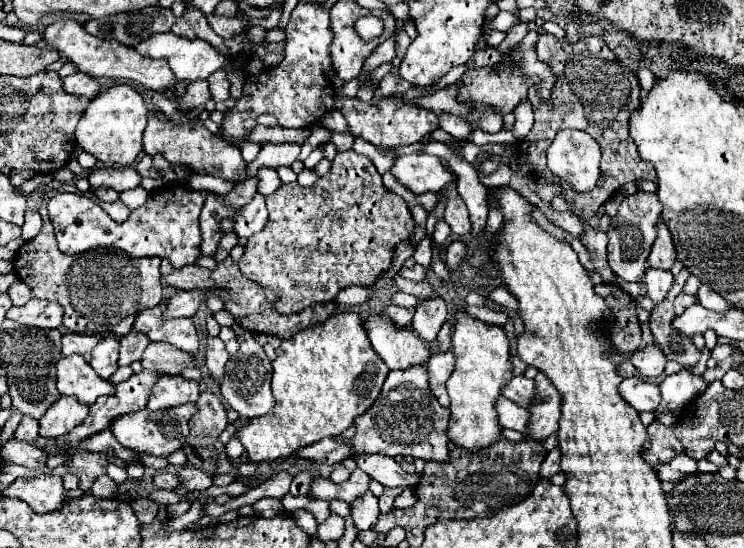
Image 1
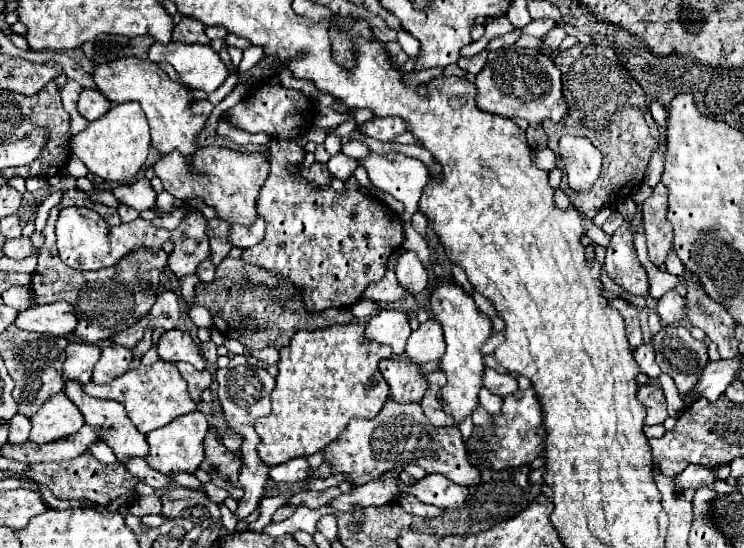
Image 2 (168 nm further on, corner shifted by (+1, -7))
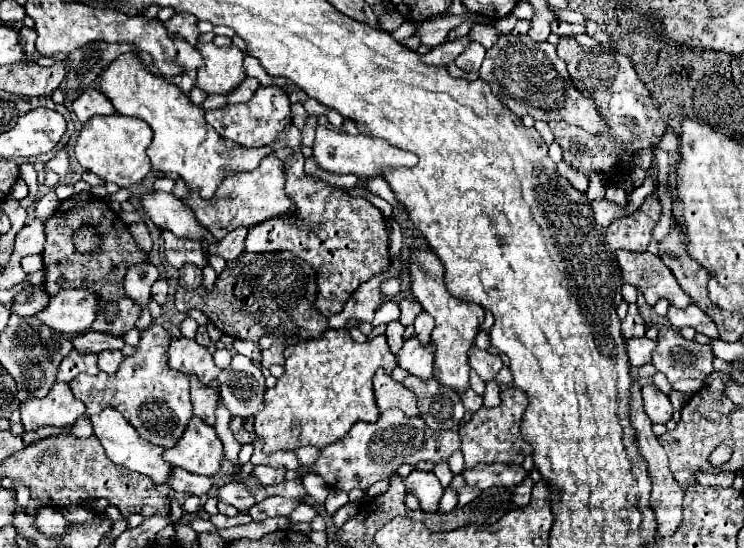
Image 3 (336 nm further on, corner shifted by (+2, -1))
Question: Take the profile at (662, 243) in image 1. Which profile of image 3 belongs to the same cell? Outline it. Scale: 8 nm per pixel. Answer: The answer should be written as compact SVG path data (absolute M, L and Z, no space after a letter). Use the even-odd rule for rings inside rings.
M647 196L641 208L627 216L627 220L617 220L607 230L607 242L611 250L631 250L631 252L645 252L651 240L653 226L661 216L659 200Z

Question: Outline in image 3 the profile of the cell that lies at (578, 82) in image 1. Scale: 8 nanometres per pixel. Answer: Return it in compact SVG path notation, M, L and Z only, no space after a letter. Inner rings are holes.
M563 36L559 38L557 44L557 56L567 62L573 84L581 88L585 96L595 96L599 114L605 116L609 122L607 136L591 136L567 122L549 122L549 128L555 134L555 142L564 151L564 162L581 170L587 176L589 170L597 170L605 174L621 172L619 156L623 154L623 150L637 152L641 148L651 148L653 144L659 144L661 136L667 130L667 124L659 114L649 90L639 80L631 60L621 50L611 50L605 46L587 48L577 44L577 40ZM571 144L581 144L581 152L578 155L570 152Z

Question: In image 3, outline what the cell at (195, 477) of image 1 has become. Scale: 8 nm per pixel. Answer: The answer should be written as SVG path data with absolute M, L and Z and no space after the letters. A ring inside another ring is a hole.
M229 482L223 488L219 488L219 500L235 506L241 512L247 512L255 504L253 494L247 490L243 482Z

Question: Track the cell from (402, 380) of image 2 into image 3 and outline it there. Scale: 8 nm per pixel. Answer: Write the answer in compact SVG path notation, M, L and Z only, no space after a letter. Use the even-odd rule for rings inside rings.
M377 372L373 378L373 390L379 412L385 412L389 408L399 408L407 416L419 416L419 408L415 404L415 394L407 388L403 388L399 382L393 382L391 376L385 372Z

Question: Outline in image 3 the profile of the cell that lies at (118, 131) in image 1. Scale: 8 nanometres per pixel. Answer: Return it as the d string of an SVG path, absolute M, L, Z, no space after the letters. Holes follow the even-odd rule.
M121 114L111 116L93 116L77 136L75 142L75 158L83 166L83 170L101 176L107 182L113 182L121 188L141 182L149 170L151 160L145 154L147 146L153 140L153 130L147 122L139 118L127 118Z

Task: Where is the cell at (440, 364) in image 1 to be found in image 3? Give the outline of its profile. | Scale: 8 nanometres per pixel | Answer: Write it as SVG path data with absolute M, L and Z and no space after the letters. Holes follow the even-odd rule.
M407 376L401 384L415 392L421 418L429 428L457 430L459 420L463 418L465 412L457 392L453 392L451 388L439 388L435 380L423 384L421 380L415 380L415 376Z

